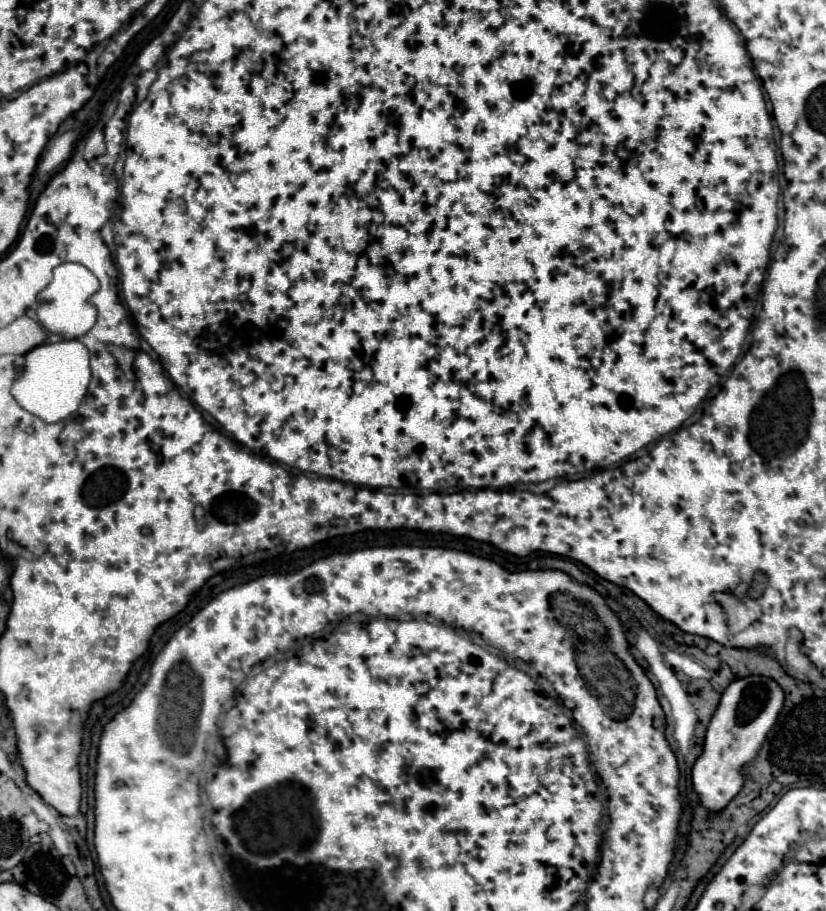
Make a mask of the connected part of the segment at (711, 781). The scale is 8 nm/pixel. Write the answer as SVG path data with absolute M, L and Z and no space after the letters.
M749 675L735 679L723 691L717 711L713 713L711 723L707 727L703 755L693 765L693 791L697 793L699 803L709 815L721 813L729 805L729 801L737 797L743 785L741 767L757 755L769 729L777 721L783 701L785 693L781 685L765 675Z

